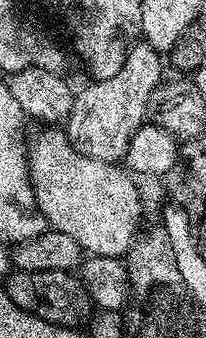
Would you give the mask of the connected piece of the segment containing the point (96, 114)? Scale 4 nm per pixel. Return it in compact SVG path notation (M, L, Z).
M146 43L133 44L118 75L110 79L92 81L81 93L79 90L73 96L66 132L76 150L94 159L123 162L130 147L130 139L134 139L134 131L138 131L140 126L145 124L150 95L160 86L160 61L161 54L157 53L154 47Z

